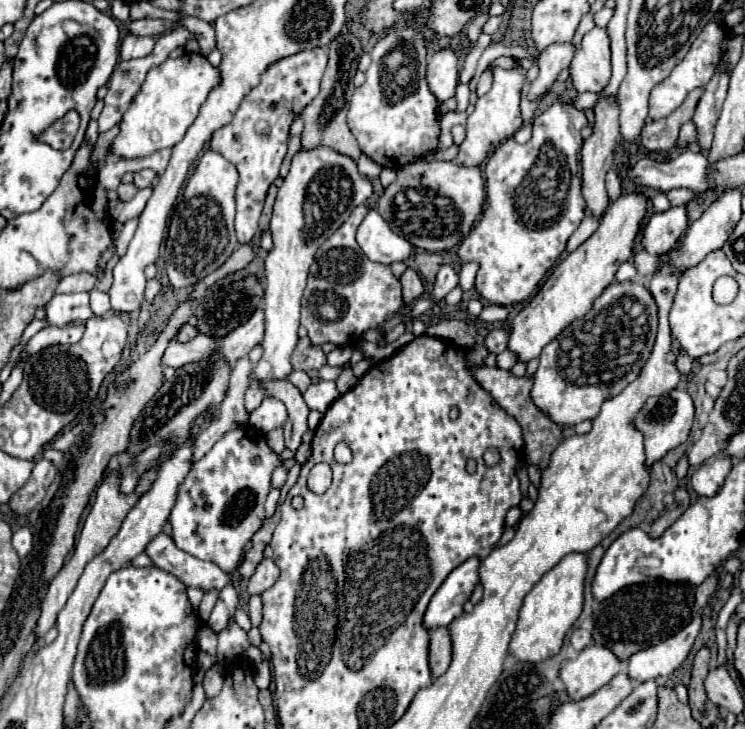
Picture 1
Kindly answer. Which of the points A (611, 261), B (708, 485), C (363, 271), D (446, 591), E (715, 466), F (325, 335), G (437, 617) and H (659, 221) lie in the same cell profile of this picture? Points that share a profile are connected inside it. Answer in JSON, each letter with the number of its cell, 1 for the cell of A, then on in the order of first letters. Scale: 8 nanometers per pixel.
{"A":1,"B":2,"C":3,"D":4,"E":2,"F":3,"G":4,"H":5}

